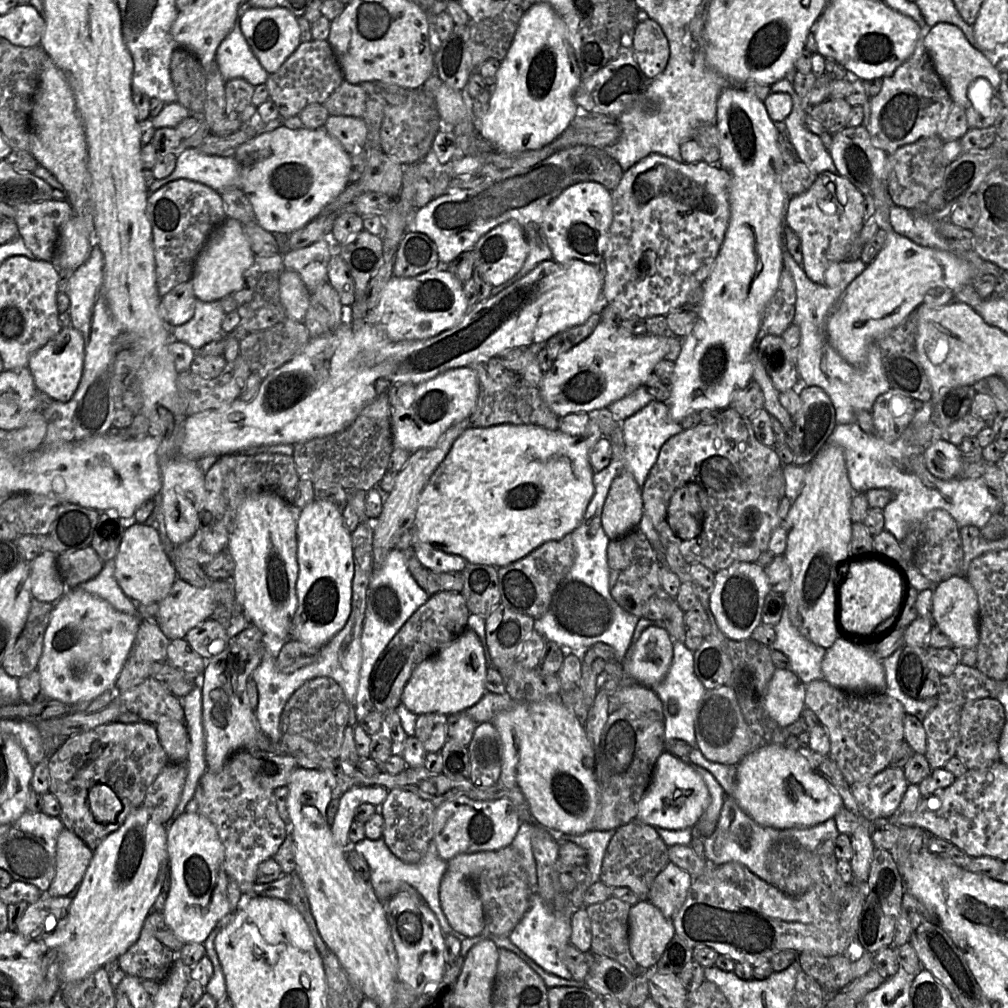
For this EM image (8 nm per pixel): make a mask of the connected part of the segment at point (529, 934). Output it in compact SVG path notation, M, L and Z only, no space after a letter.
M533 892L530 897L530 907L521 921L509 934L512 944L525 953L545 971L567 980L573 980L572 974L563 963L564 951L570 943L571 922L558 920L542 897Z

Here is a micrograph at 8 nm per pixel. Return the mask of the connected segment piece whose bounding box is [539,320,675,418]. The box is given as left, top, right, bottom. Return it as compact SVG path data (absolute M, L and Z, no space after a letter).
M601 320L588 338L553 360L550 370L543 374L541 397L559 418L608 407L639 386L645 386L656 364L665 359L671 337L675 336L636 337Z

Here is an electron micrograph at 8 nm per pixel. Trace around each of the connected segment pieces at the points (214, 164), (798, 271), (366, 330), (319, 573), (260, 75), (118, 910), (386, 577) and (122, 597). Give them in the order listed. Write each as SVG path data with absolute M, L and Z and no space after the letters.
M189 148L177 156L173 172L148 187L148 194L177 179L188 179L204 184L220 195L227 188L241 188L240 164L234 156L208 155L198 148Z
M782 243L783 265L790 272L796 291L795 323L800 329L800 342L795 350L795 358L801 386L817 386L830 397L836 412L836 424L856 423L859 411L871 411L878 396L891 387L883 370L881 354L877 343L870 345L862 367L855 367L843 359L830 344L826 334L826 323L834 306L844 294L843 285L826 287L813 282Z
M551 259L537 265L523 278L508 286L498 295L491 296L489 299L478 302L474 306L470 307L464 317L461 319L461 321L451 329L448 329L428 339L392 341L388 339L377 326L371 324L368 321L346 321L333 331L326 333L322 336L310 339L309 343L300 353L298 353L290 361L288 361L281 367L275 369L262 380L259 390L252 400L242 401L237 398L224 407L206 410L188 416L184 421L182 433L178 442L178 452L181 456L185 458L197 460L208 455L221 457L227 454L241 453L248 448L261 445L294 445L297 443L308 441L313 438L324 437L340 432L347 428L356 419L356 417L360 414L360 412L367 404L374 401L381 394L386 393L389 388L396 383L409 383L413 386L417 386L450 369L459 367L471 367L475 363L487 361L507 349L526 348L530 345L543 345L544 347L544 343L557 333L560 333L575 326L579 326L586 322L593 313L602 312L602 309L605 306L605 301L602 298L602 288L603 279L599 267L588 264L581 260L573 260L567 263L558 263Z
M314 499L310 504L299 511L297 518L297 562L299 567L298 578L296 581L297 609L292 619L289 639L303 642L312 647L323 647L339 631L343 629L350 617L352 603L352 582L354 577L354 557L351 533L345 527L342 510L340 510L334 503L327 500Z
M240 18L217 48L215 62L226 82L241 78L255 87L265 84L269 76L251 52L241 31Z
M141 806L132 811L125 822L93 851L83 879L72 896L67 915L51 931L45 928L40 940L35 940L59 953L63 982L84 979L104 967L106 962L118 959L137 941L145 919L152 912L154 902L168 876L168 868L167 827L151 809Z
M398 548L392 549L381 568L374 571L368 588L365 620L361 637L362 665L356 693L356 719L358 723L374 709L371 700L371 674L374 665L392 638L429 598L430 595L411 575L406 564L404 552Z
M114 559L104 562L100 573L91 580L81 583L78 588L106 600L120 612L138 614L135 602L124 593L115 578Z

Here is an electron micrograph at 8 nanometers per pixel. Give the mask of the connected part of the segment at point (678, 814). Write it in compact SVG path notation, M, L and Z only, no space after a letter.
M664 751L658 757L649 786L638 805L636 819L668 830L693 828L709 804L708 788L702 776L684 759Z

